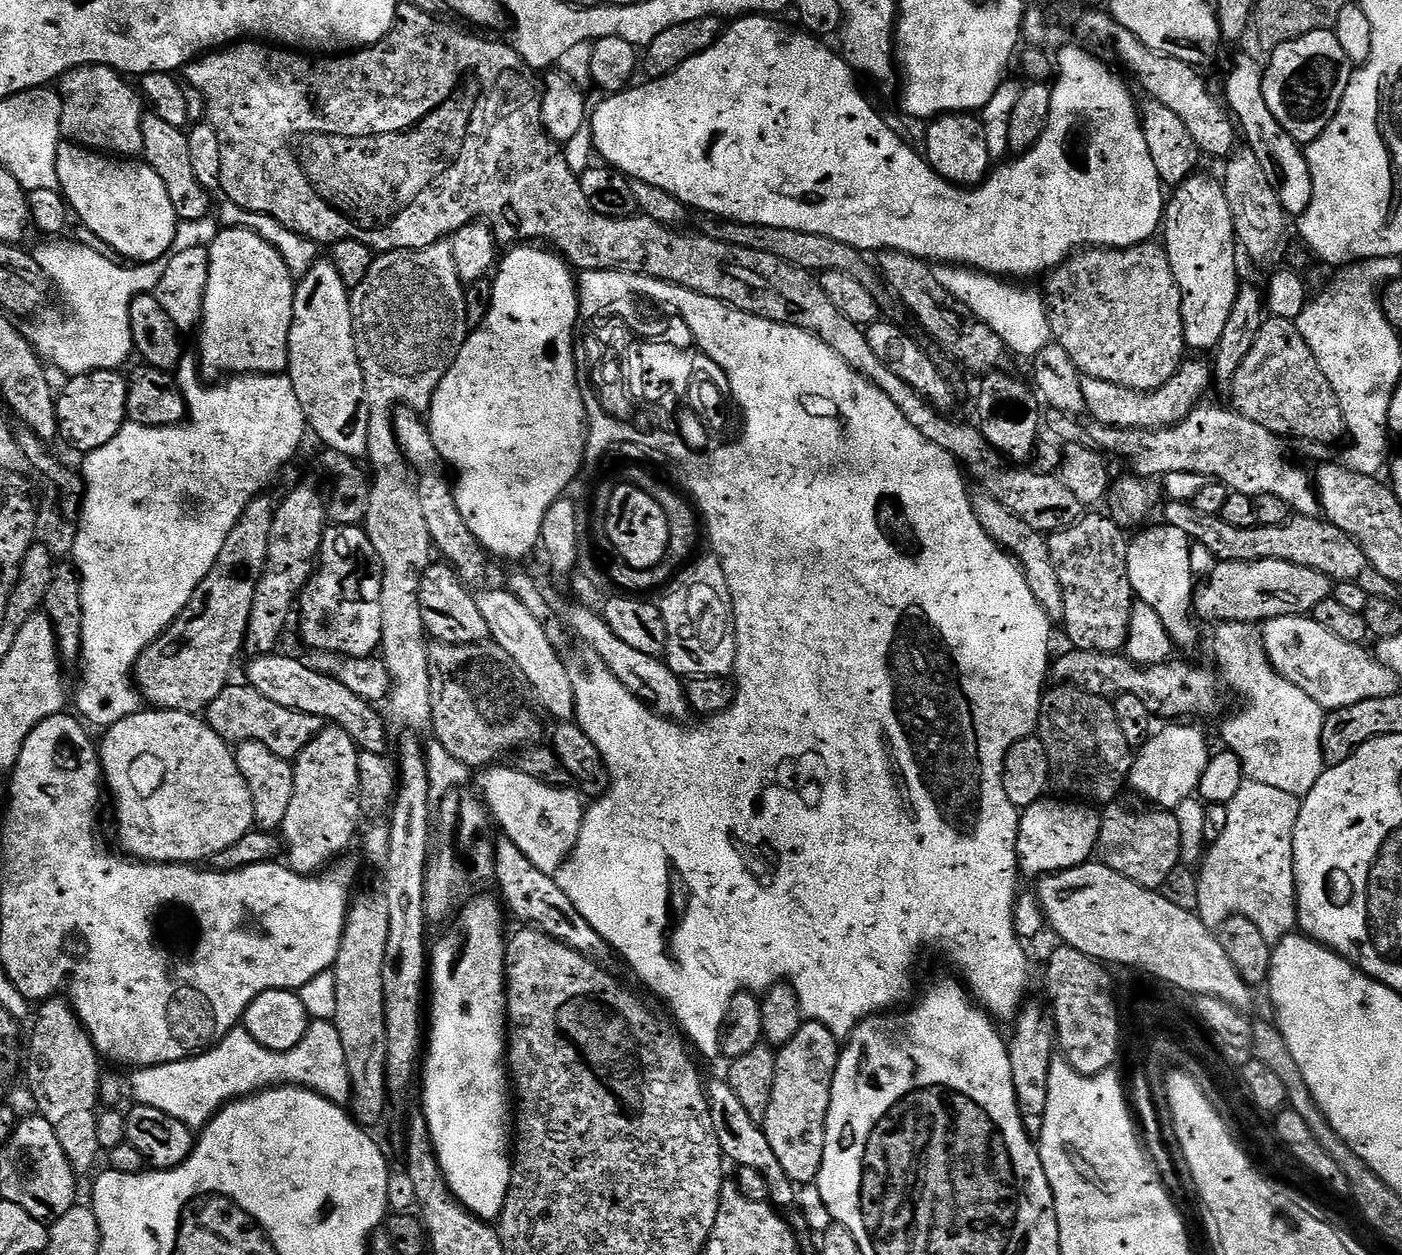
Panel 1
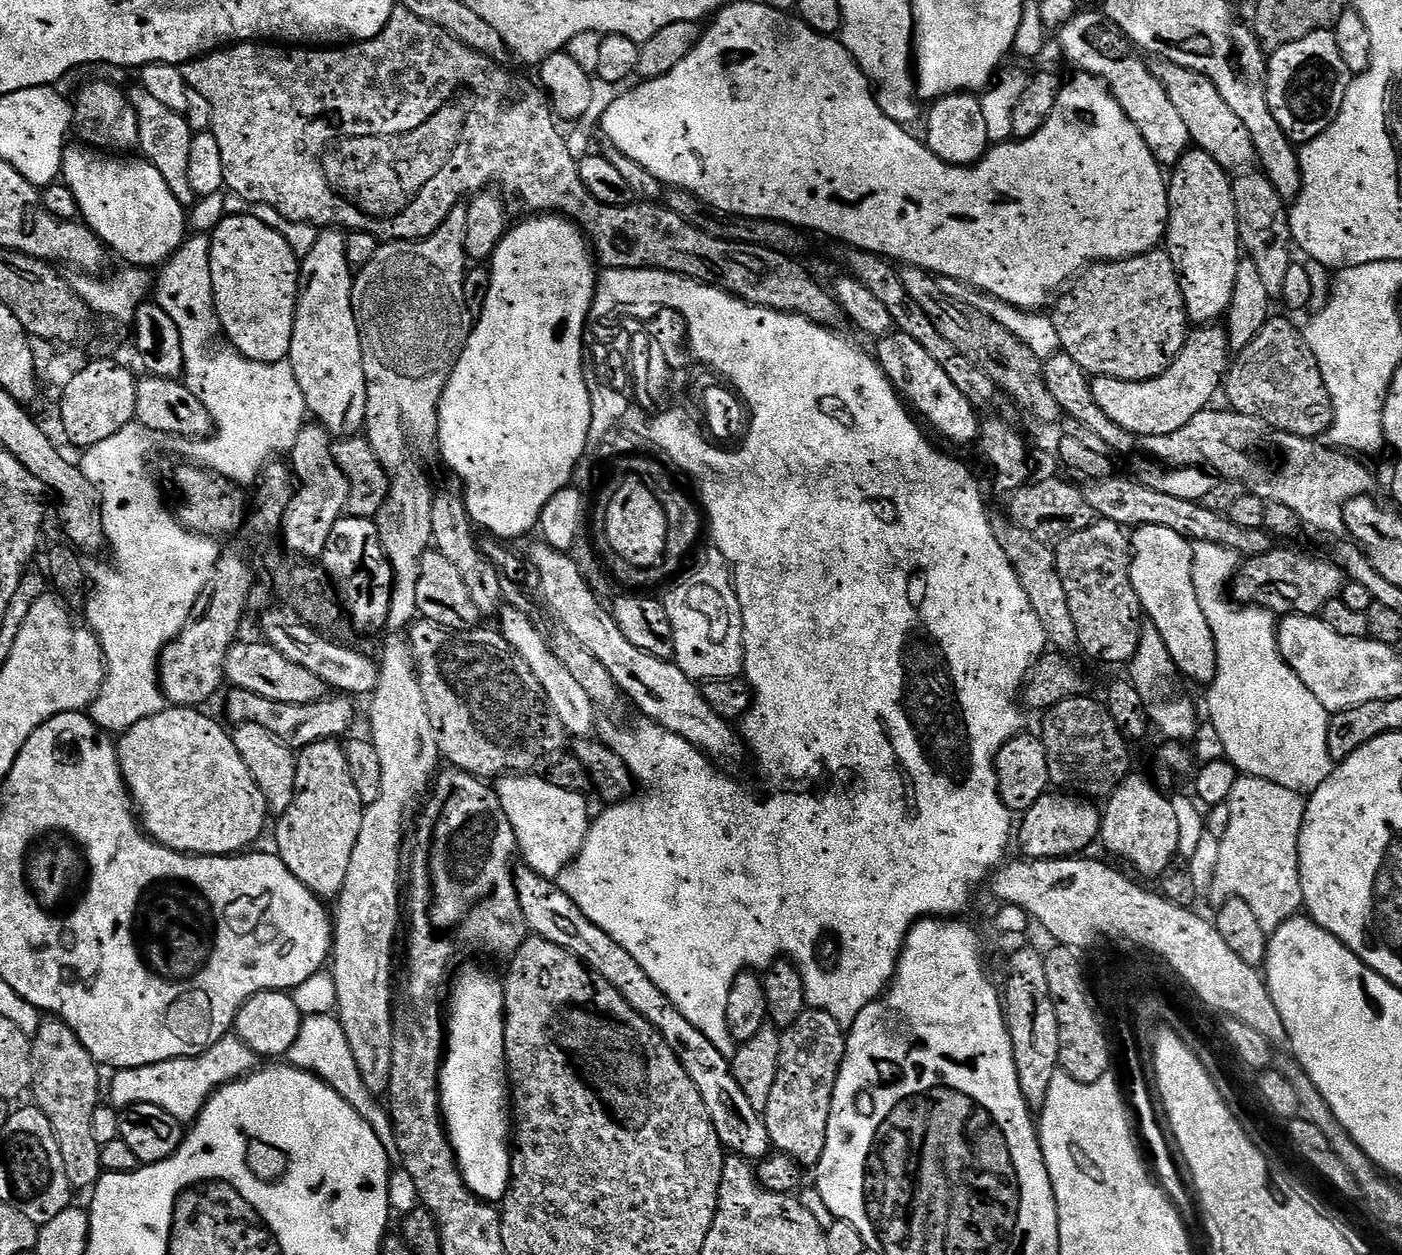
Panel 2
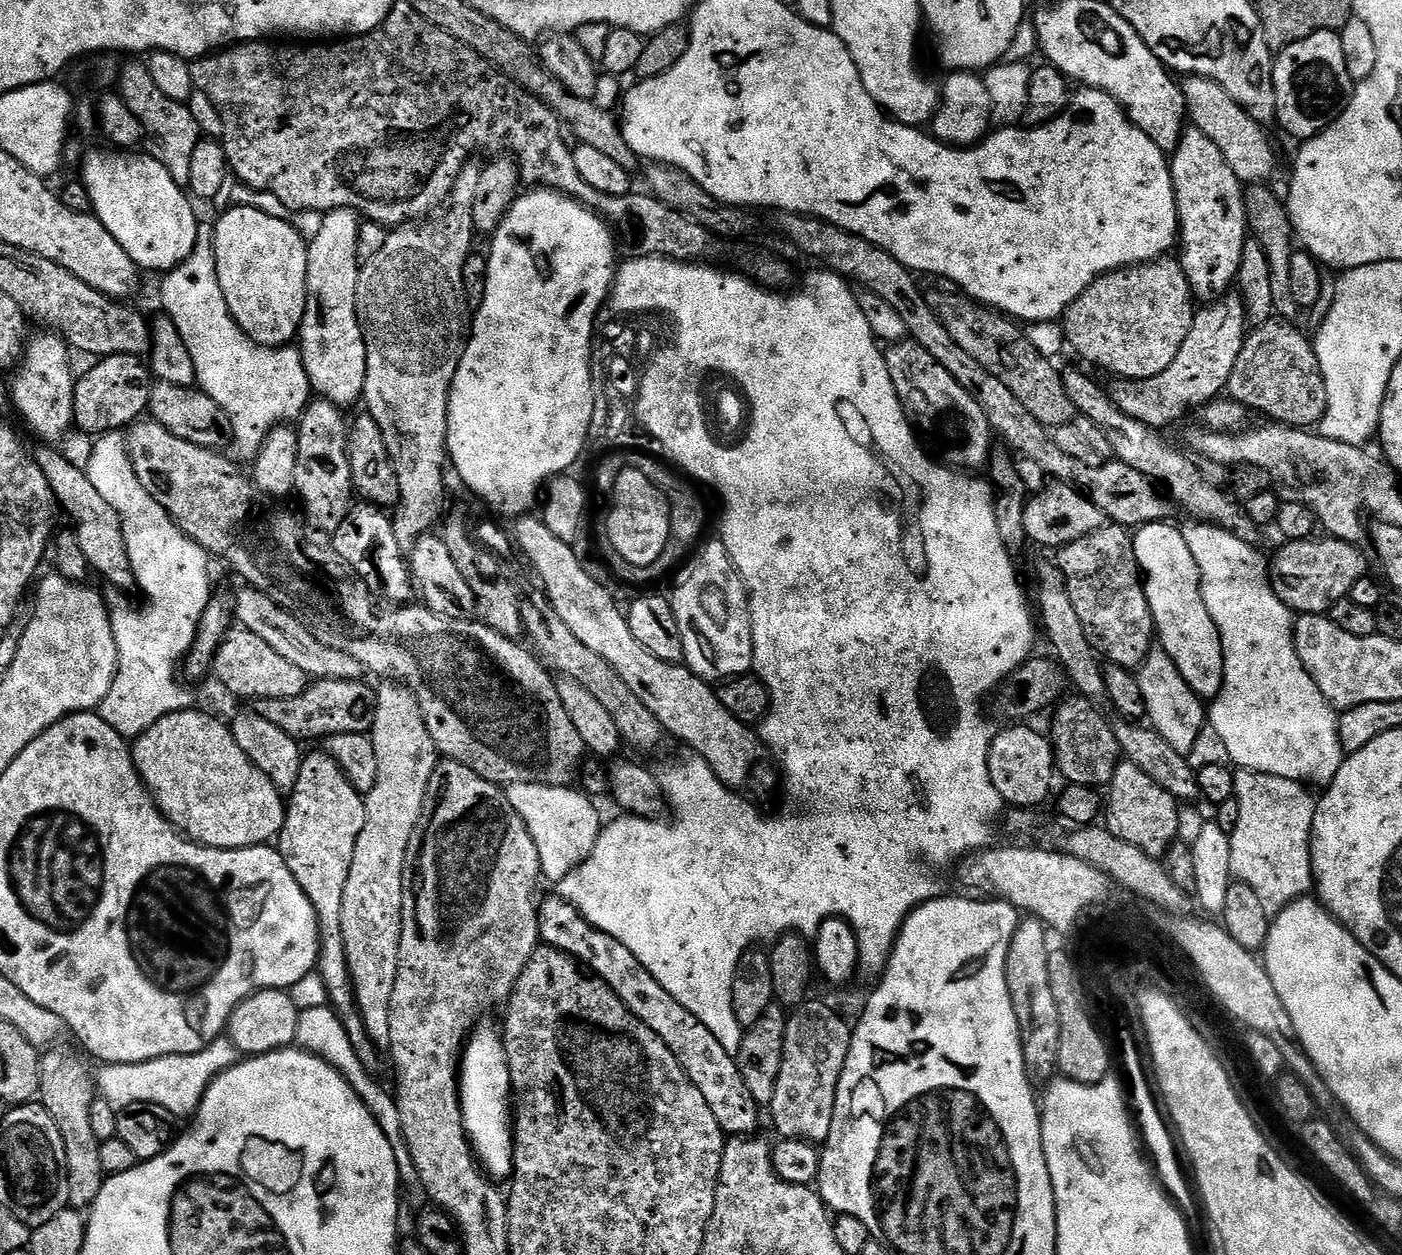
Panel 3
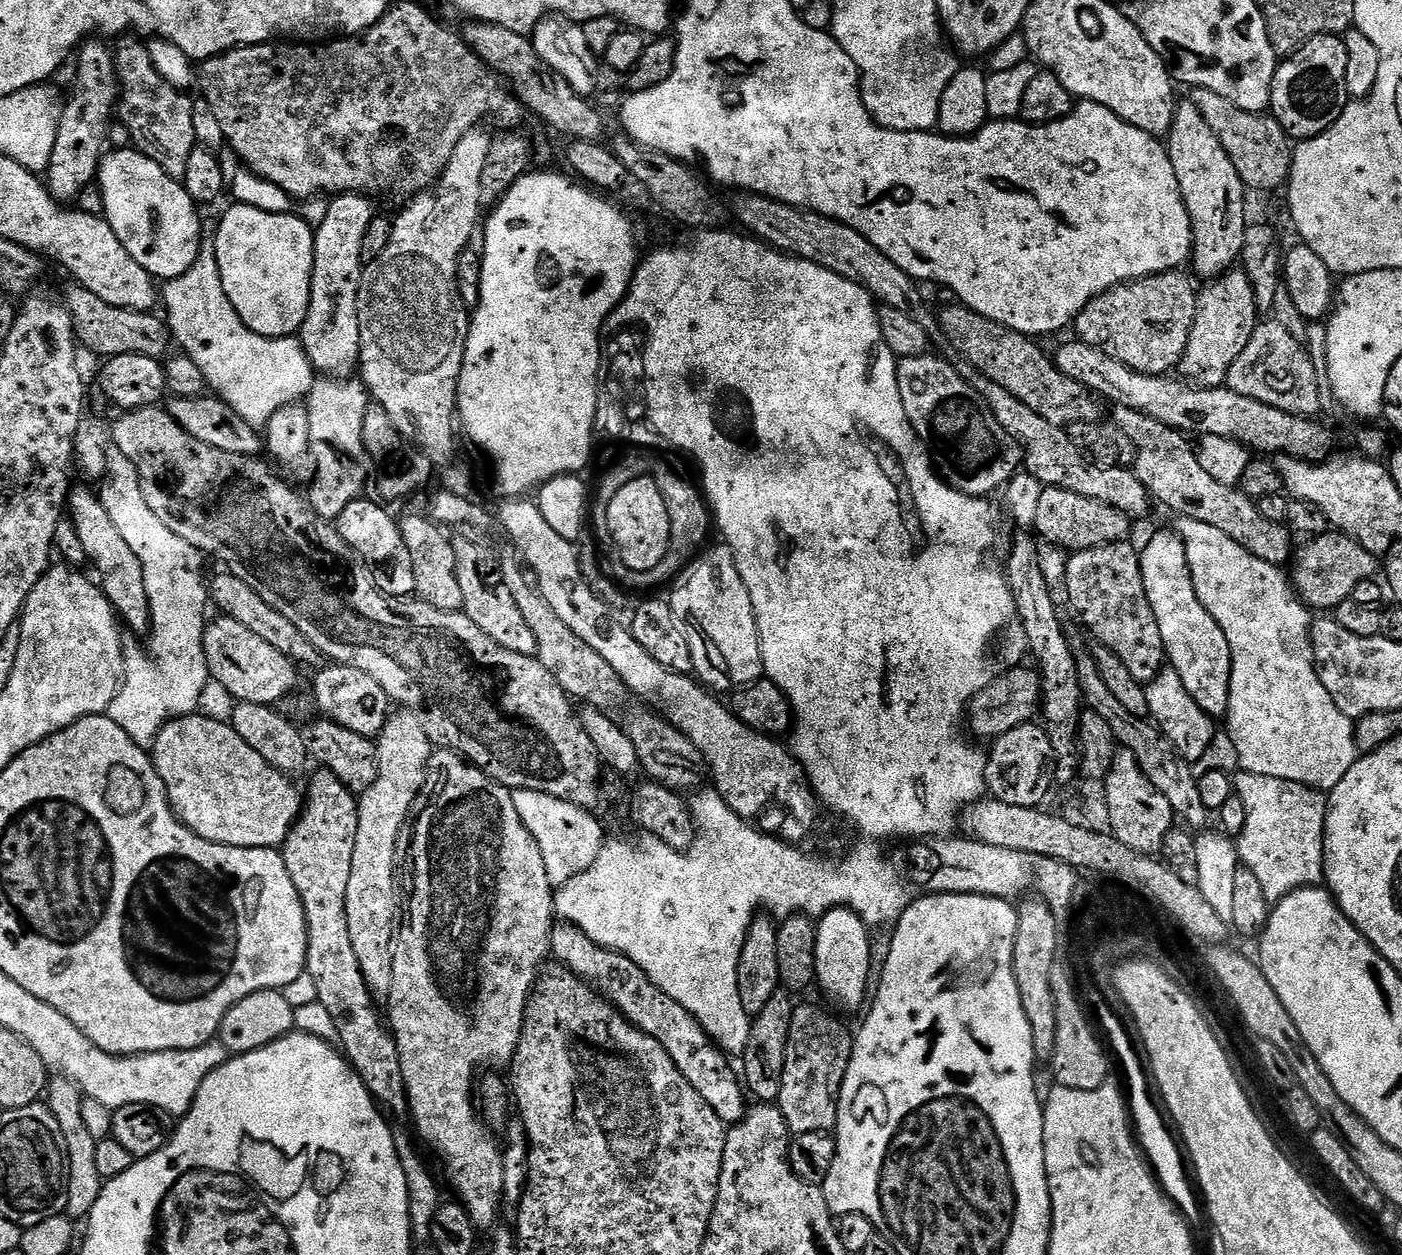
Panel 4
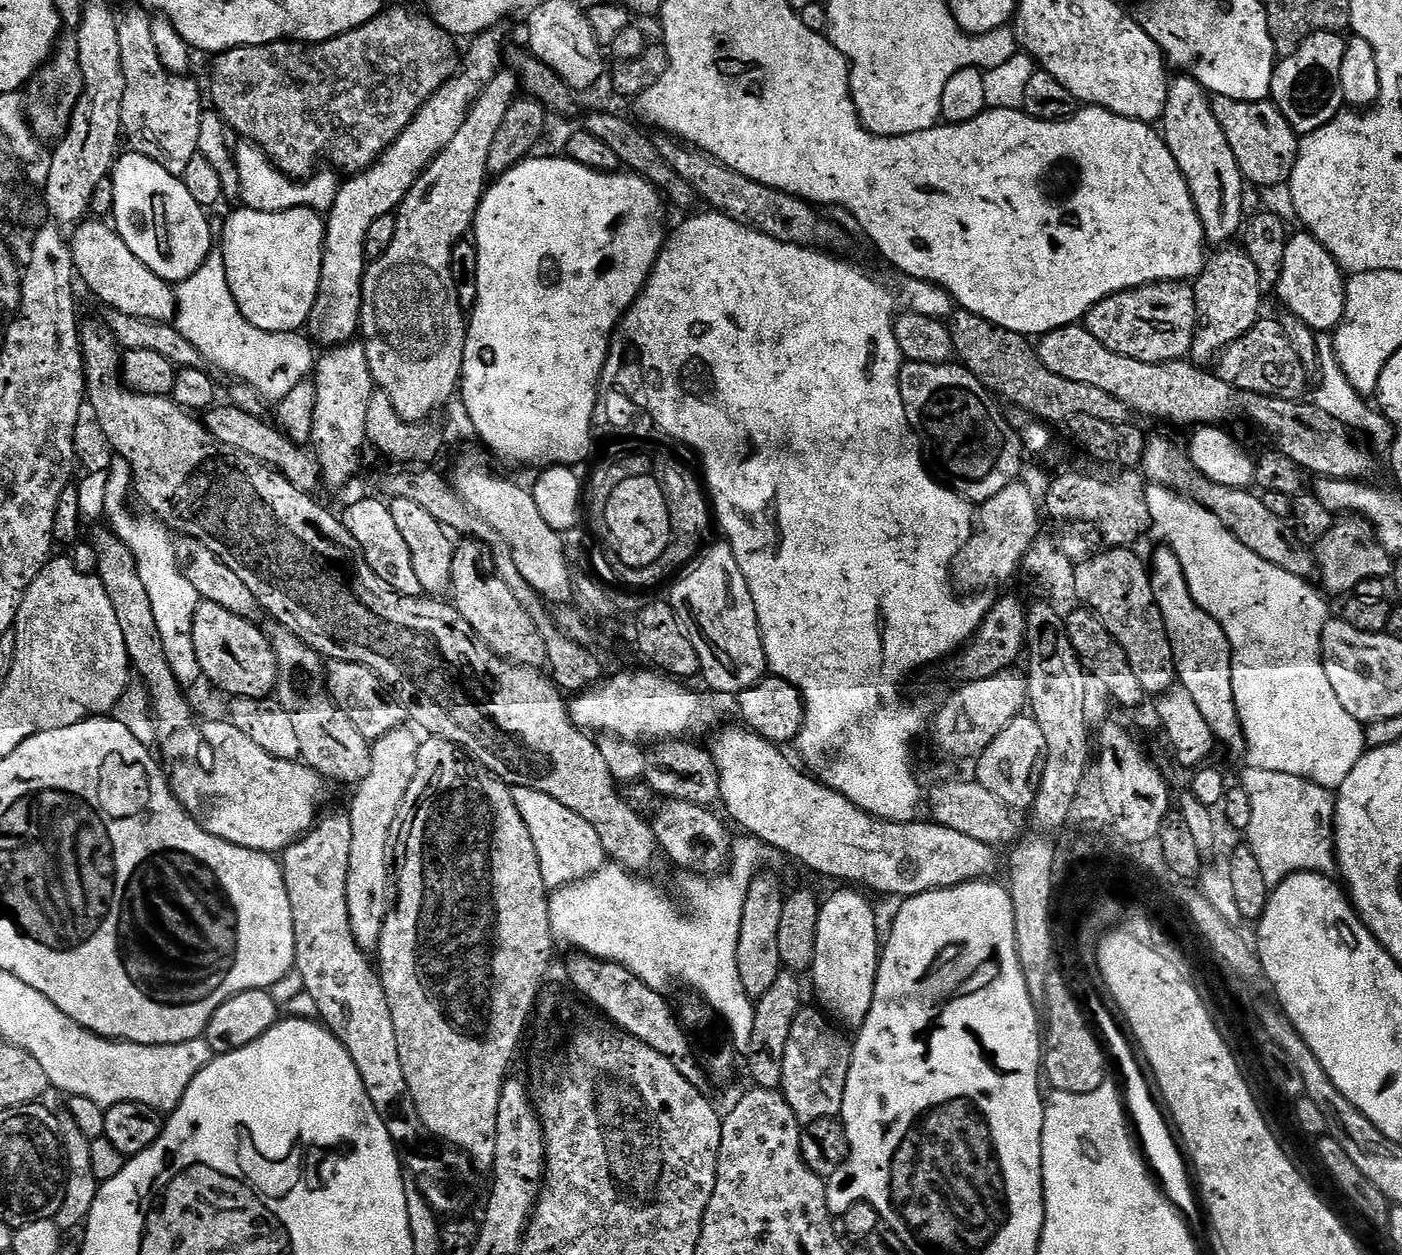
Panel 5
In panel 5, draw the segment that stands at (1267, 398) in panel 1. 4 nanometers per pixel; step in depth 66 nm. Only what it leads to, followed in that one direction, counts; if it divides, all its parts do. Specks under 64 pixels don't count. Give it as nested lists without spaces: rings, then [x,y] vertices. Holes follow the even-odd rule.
[[[1268,318],[1261,319],[1245,336],[1228,345],[1220,353],[1214,371],[1222,378],[1222,382],[1230,386],[1283,400],[1301,399],[1305,395],[1304,387],[1308,384],[1309,376],[1298,354],[1294,354],[1294,346],[1290,346],[1284,337],[1279,323],[1272,321],[1271,324]]]

